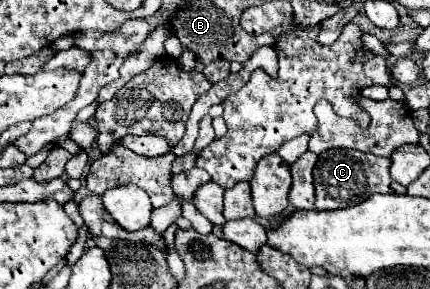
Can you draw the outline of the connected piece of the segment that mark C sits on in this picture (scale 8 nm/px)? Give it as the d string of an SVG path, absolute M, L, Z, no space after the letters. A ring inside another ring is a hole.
M332 149L318 155L314 167L314 187L316 187L316 209L330 211L352 207L362 203L372 193L390 193L390 159L376 157L372 153L362 153L356 149Z

